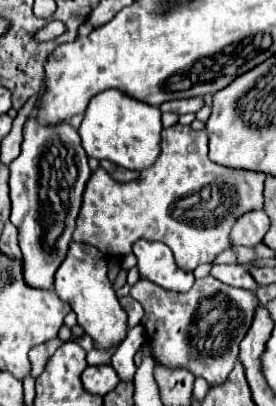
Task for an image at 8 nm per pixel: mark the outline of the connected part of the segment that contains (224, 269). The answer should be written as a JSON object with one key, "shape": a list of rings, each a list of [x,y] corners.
{"shape":[[[214,264],[212,266],[212,276],[218,278],[220,282],[228,284],[228,286],[236,286],[236,288],[244,288],[244,290],[256,290],[258,284],[256,280],[250,276],[250,272],[244,266],[238,264]]]}

